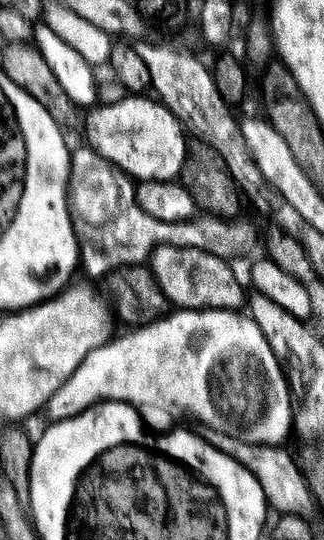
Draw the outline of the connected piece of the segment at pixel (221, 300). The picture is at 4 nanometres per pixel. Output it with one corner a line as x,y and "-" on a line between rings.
159,247
152,256
155,281
175,308
183,311
236,311
241,312
248,303
248,291
242,288
238,275
227,260
212,253
204,253
191,247

